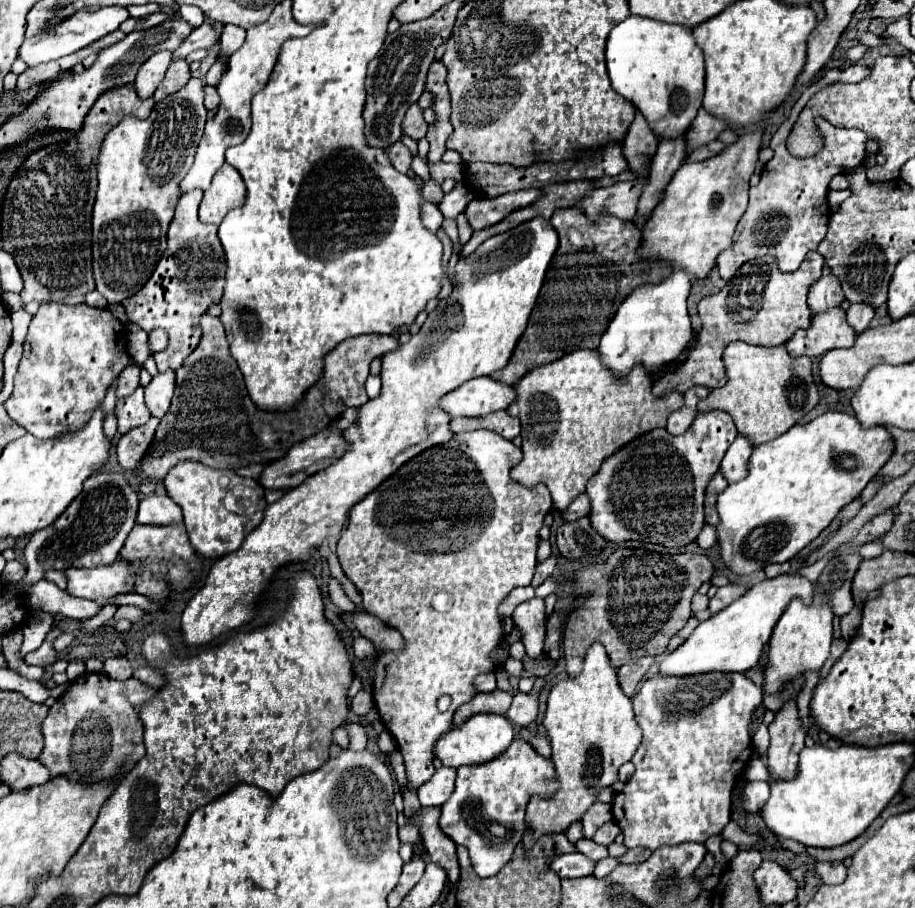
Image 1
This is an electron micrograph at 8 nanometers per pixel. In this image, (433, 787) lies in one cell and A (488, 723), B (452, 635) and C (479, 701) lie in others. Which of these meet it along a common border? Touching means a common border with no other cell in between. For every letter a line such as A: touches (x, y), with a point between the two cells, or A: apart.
A: touches (450, 766)
B: touches (427, 780)
C: apart

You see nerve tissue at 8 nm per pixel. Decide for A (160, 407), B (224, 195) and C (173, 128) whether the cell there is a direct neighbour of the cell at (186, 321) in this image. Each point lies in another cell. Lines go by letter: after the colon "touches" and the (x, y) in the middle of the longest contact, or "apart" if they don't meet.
A: touches (167, 370)
B: touches (198, 215)
C: touches (162, 253)

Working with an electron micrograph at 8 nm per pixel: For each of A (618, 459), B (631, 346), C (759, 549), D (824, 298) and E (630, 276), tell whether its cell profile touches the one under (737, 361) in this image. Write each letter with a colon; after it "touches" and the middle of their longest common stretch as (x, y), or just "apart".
A: touches (726, 414)
B: apart
C: touches (778, 435)
D: apart
E: apart

